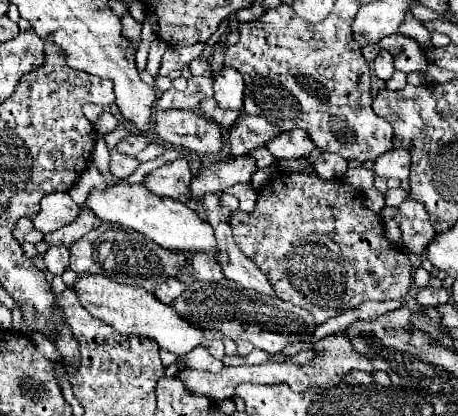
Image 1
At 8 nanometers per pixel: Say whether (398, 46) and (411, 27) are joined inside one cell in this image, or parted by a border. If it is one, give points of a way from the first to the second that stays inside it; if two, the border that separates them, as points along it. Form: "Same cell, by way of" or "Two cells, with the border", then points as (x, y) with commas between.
Two cells, with the border (398, 32), (401, 36), (409, 37), (410, 39), (416, 41), (416, 43), (420, 45), (420, 47), (423, 49), (423, 52), (426, 53)

